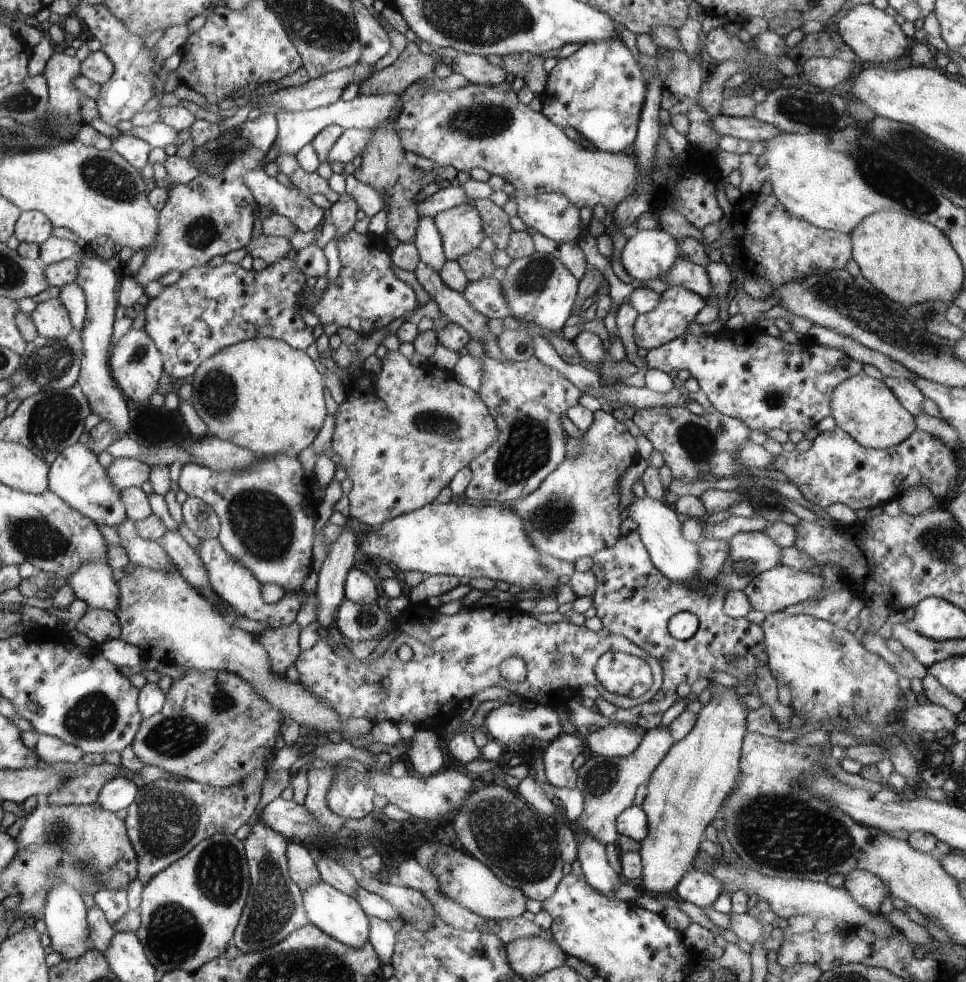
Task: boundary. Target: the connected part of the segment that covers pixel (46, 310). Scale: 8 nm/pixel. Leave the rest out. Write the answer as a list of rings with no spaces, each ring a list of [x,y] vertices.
[[[60,299],[40,302],[30,314],[37,334],[45,338],[66,338],[72,332],[72,316]]]

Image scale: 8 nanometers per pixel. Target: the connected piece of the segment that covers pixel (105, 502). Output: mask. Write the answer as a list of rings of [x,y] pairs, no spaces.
[[[77,443],[66,448],[49,465],[48,488],[82,516],[94,520],[97,526],[118,526],[127,518],[124,502],[120,500],[120,491],[112,486],[110,476],[106,476],[106,469],[98,462],[98,455],[84,444]]]

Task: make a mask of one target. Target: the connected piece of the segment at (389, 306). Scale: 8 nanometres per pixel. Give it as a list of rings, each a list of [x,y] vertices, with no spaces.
[[[350,230],[338,240],[340,274],[328,282],[320,302],[312,306],[312,314],[320,318],[322,326],[336,324],[350,327],[359,335],[368,335],[386,328],[398,318],[410,318],[419,305],[414,289],[396,278],[388,250],[376,250],[375,236]]]

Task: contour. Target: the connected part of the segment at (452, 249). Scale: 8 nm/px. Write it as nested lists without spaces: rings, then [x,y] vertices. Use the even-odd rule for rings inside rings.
[[[473,204],[454,206],[436,214],[433,220],[447,260],[456,261],[484,242],[486,235],[482,218]]]

